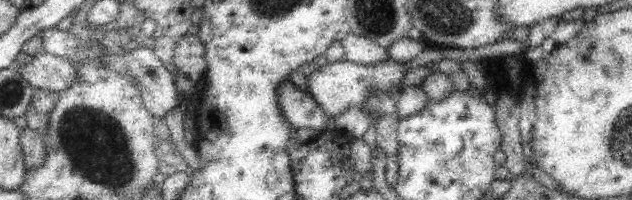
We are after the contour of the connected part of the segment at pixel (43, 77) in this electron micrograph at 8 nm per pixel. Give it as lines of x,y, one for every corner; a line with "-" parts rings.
45,51
31,57
27,65
16,70
35,89
43,88
57,93
78,82
80,74
67,59

